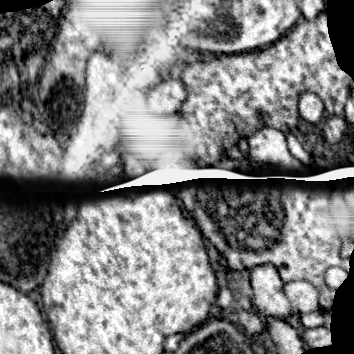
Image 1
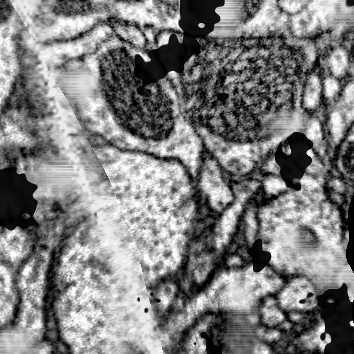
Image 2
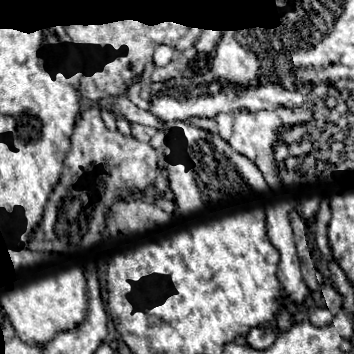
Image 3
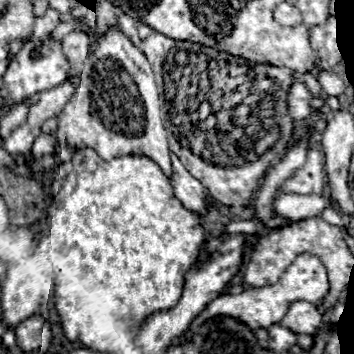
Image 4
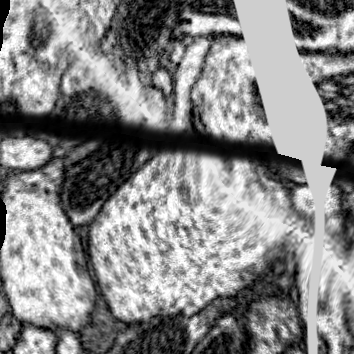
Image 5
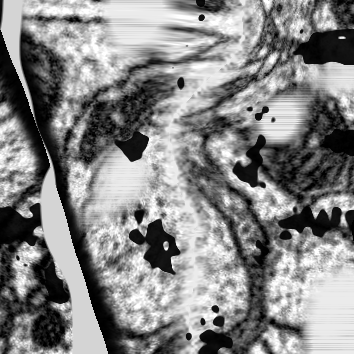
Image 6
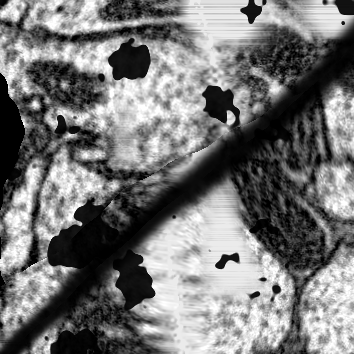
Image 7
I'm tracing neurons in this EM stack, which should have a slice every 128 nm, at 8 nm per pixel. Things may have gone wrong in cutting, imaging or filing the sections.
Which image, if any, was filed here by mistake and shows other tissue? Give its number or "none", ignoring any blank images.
none

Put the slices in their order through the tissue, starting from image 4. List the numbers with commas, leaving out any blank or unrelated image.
4, 2, 3, 6, 5, 7, 1

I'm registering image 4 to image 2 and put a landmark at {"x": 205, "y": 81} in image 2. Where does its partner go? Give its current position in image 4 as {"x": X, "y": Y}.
{"x": 185, "y": 97}

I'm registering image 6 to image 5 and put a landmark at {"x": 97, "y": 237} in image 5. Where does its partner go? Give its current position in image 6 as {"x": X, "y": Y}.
{"x": 241, "y": 280}

